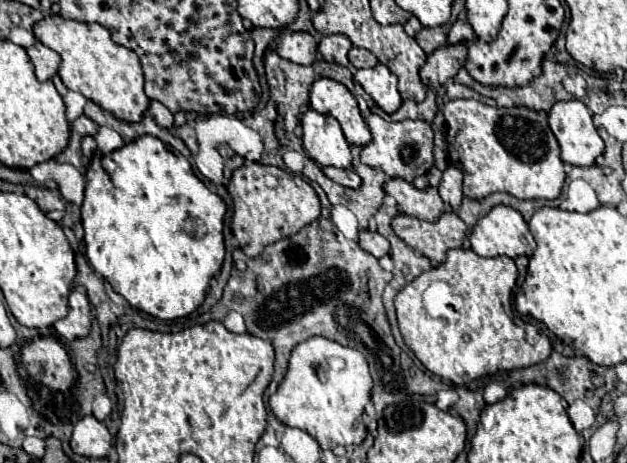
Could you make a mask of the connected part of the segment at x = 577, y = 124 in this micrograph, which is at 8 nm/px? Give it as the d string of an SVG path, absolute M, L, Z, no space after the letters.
M567 100L567 102L557 102L551 112L549 112L549 126L561 146L561 160L573 166L593 166L597 156L603 154L603 140L597 134L597 128L593 124L591 112L581 100Z

